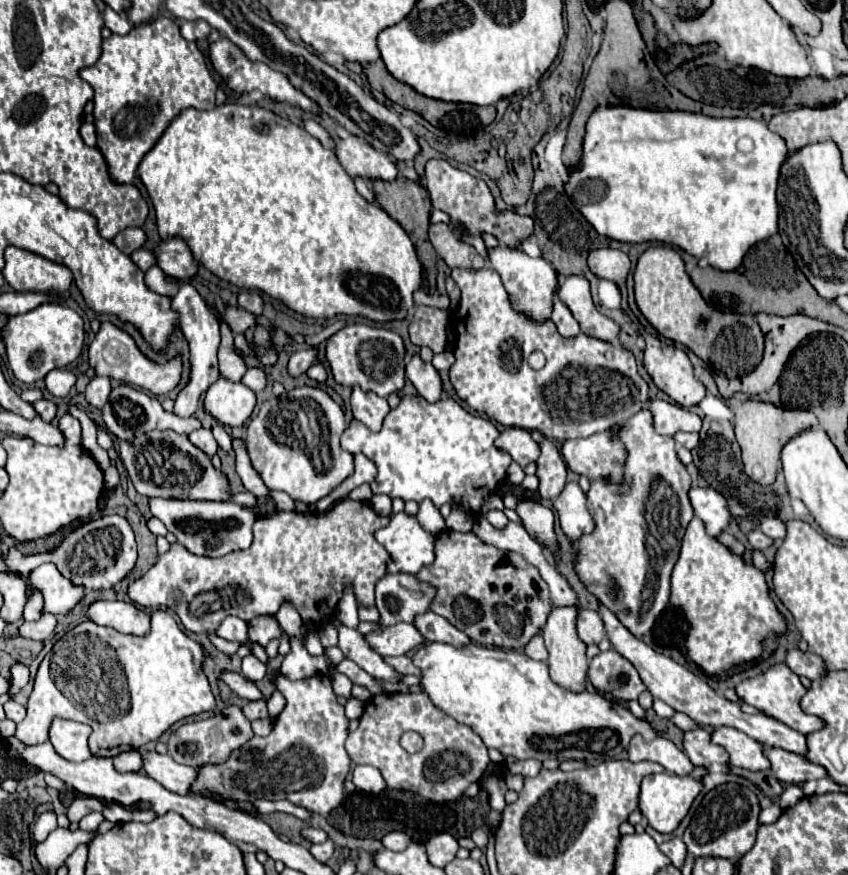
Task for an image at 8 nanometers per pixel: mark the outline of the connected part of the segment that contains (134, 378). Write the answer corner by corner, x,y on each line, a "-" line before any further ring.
103,322
99,334
95,336
95,340
89,346
89,364
97,370
97,376
107,376
119,382
127,382
127,384
135,384
143,390
153,392
155,396
165,396
169,394
179,382
181,382
181,372
183,372
183,360
181,356
175,356
163,364
157,364
153,360
149,360
139,346
135,344
135,340
123,332
119,326
115,326
113,322

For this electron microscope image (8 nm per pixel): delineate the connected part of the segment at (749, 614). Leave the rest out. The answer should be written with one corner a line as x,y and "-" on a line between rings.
695,516
685,532
679,560
671,576
671,604
679,606
689,622
689,658
709,676
721,676
735,664
761,654
761,640
785,632
785,618
769,598
765,576
743,562
715,538
709,538

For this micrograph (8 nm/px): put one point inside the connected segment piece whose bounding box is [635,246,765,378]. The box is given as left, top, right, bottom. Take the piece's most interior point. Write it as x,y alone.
732,344

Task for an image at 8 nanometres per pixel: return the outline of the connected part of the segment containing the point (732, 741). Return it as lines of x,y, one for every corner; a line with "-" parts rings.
727,726
717,728
711,734
711,742
727,750
729,762
733,766
747,770
769,770
769,760
761,752
761,744
735,728
727,728

